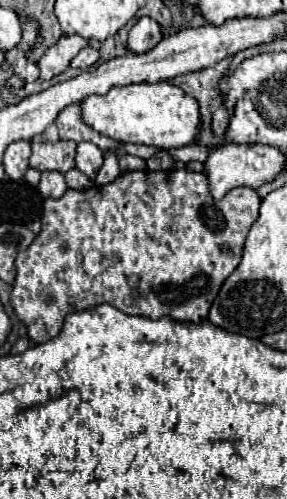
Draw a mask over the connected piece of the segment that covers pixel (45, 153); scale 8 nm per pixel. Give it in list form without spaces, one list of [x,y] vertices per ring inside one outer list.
[[[33,141],[31,143],[33,153],[29,159],[29,165],[37,171],[69,171],[75,167],[75,141]]]

